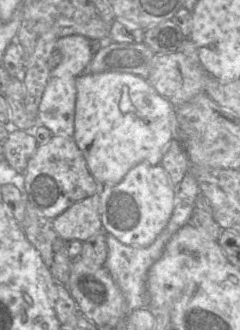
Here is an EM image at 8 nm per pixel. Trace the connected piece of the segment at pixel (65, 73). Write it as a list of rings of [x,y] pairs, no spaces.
[[[79,34],[59,38],[56,42],[56,48],[60,49],[63,58],[59,65],[49,73],[47,85],[38,109],[38,123],[46,126],[53,136],[74,138],[76,80],[87,69],[93,54],[90,48],[90,40]]]

